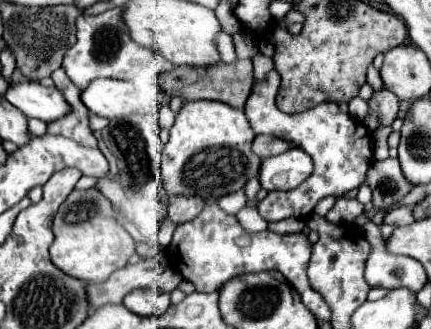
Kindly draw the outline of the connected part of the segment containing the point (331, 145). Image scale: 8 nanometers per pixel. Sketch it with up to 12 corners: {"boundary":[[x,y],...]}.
{"boundary":[[273,69],[244,112],[256,134],[312,156],[314,172],[258,204],[266,222],[306,220],[366,180],[370,132],[332,102],[276,106]]}

